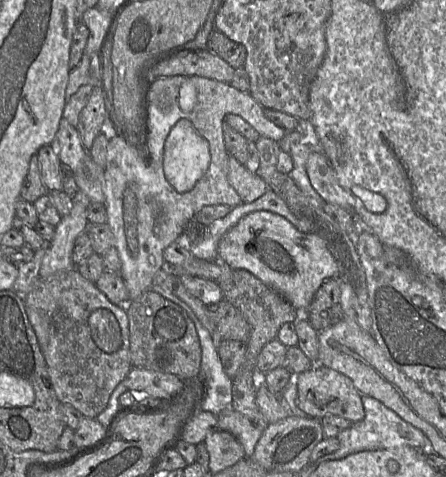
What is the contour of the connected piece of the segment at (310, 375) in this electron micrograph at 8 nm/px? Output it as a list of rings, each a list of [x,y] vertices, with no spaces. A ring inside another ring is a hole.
[[[319,363],[297,375],[297,404],[310,417],[320,419],[332,414],[353,423],[361,421],[365,417],[361,395],[349,377]]]

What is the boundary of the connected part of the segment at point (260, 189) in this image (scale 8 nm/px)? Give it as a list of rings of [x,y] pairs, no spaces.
[[[229,155],[228,165],[228,181],[239,194],[242,202],[253,202],[268,191],[267,182],[258,174],[248,171],[246,166],[234,156]]]

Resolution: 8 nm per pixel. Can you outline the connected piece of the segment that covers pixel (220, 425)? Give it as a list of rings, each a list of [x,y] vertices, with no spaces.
[[[225,409],[217,415],[217,429],[230,432],[243,446],[245,458],[250,458],[265,429],[254,426],[243,414]]]

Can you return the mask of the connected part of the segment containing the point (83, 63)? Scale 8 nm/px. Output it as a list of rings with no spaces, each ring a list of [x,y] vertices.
[[[100,53],[83,54],[79,65],[70,71],[65,90],[66,101],[84,85],[101,86],[102,64]]]

